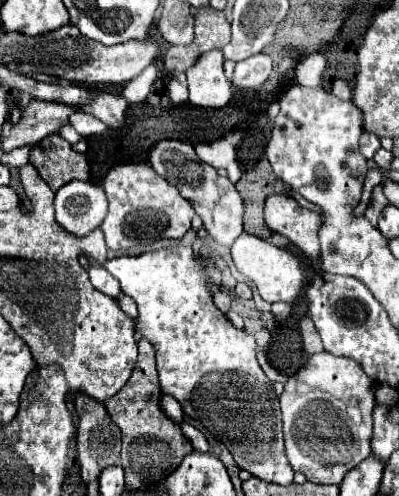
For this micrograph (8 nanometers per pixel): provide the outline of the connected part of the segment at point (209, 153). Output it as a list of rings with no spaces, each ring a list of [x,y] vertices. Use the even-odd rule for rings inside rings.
[[[220,138],[210,144],[196,144],[194,148],[196,148],[198,158],[204,160],[206,164],[228,170],[228,178],[232,182],[236,182],[240,178],[240,168],[236,166],[236,146],[230,140]]]

